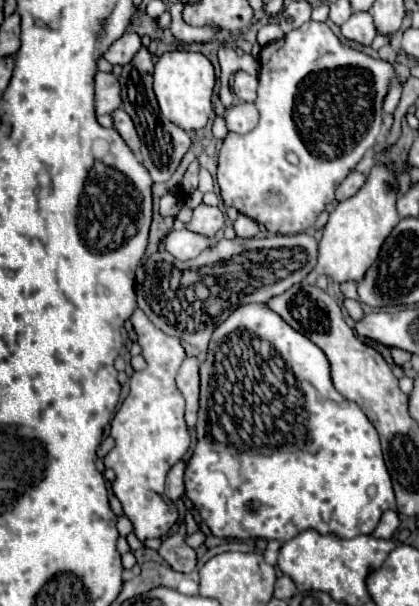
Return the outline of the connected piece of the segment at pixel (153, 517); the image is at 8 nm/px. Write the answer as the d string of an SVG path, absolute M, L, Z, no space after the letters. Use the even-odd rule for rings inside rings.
M136 309L130 321L134 325L134 331L138 335L138 345L142 347L142 355L148 365L144 371L138 371L130 377L130 393L112 419L112 437L116 439L116 445L104 457L104 465L114 469L116 473L116 481L112 485L114 495L120 499L126 517L132 521L134 533L138 535L140 541L144 541L154 537L166 537L166 533L178 519L176 505L164 495L164 481L172 465L176 465L184 457L184 453L190 449L190 433L184 421L184 397L176 387L176 373L186 357L186 351L178 337L170 337L164 331L160 331L142 309Z

